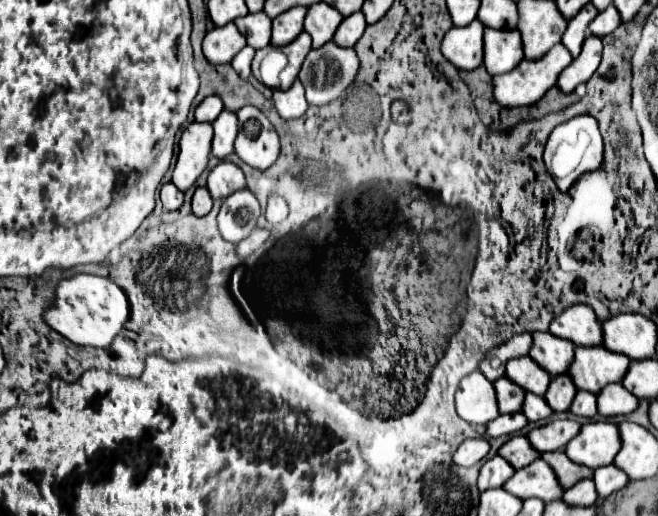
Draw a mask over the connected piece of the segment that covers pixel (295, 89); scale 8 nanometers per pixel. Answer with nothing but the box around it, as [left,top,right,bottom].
[272,79,308,119]

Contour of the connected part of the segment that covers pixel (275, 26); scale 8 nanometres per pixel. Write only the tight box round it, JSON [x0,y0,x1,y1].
[270,7,306,47]

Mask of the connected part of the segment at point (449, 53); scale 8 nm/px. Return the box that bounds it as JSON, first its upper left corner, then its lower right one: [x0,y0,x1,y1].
[442,19,484,69]

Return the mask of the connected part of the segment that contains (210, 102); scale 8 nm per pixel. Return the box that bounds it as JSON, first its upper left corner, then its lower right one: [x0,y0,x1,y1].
[196,95,224,123]

